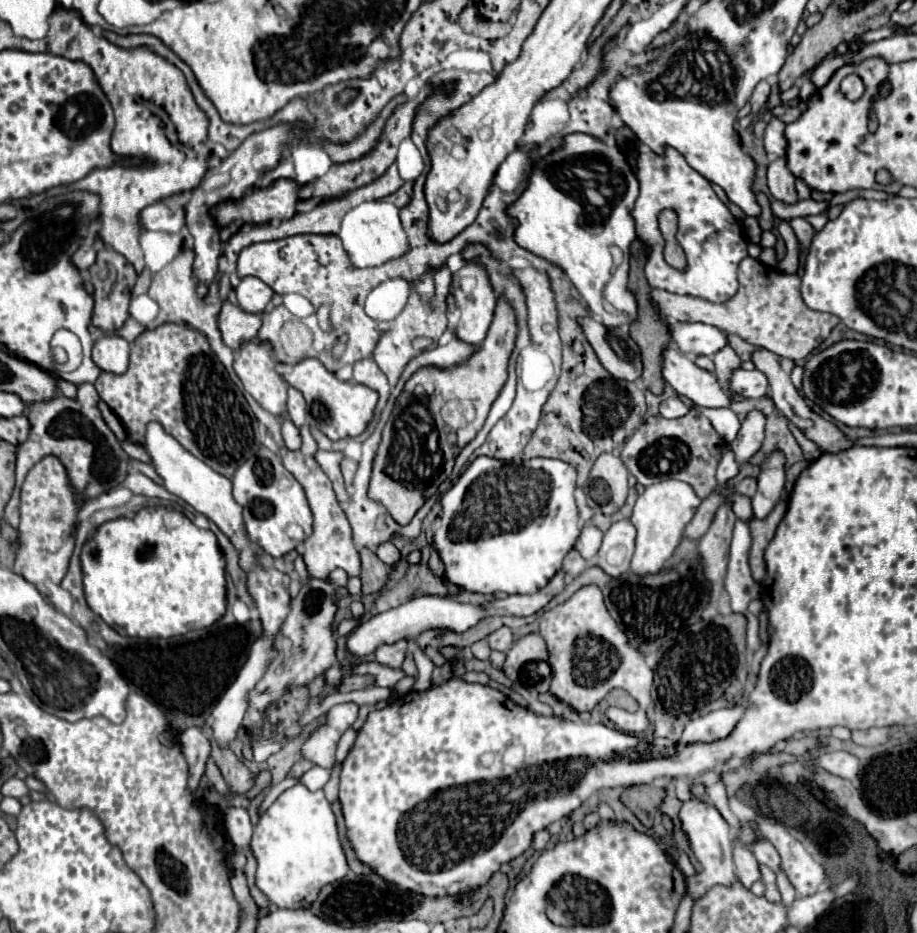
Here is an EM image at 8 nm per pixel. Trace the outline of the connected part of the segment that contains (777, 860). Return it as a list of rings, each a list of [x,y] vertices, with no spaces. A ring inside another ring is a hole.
[[[759,838],[753,844],[753,854],[759,860],[759,864],[769,866],[773,872],[779,872],[781,870],[781,856],[779,856],[779,852],[769,842],[765,842],[765,840]]]

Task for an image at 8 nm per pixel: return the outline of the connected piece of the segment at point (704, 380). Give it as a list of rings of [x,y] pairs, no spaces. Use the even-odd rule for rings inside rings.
[[[673,346],[663,350],[663,378],[673,386],[673,390],[691,400],[697,406],[723,408],[729,406],[729,396],[719,386],[717,378],[699,368],[687,356],[679,354]]]

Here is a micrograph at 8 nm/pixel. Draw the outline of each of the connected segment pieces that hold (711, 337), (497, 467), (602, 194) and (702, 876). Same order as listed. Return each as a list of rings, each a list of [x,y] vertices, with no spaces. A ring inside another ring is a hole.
[[[671,322],[669,332],[671,332],[671,342],[681,352],[711,356],[727,344],[727,336],[719,328],[709,324]]]
[[[487,456],[475,458],[457,484],[441,498],[443,510],[439,523],[442,526],[435,530],[434,539],[441,562],[445,564],[447,580],[467,592],[483,594],[531,594],[543,588],[559,572],[565,554],[575,546],[581,532],[579,510],[573,496],[575,478],[575,468],[563,460],[535,458],[535,468],[527,468]]]
[[[577,132],[563,136],[563,142],[557,150],[531,164],[527,188],[513,204],[505,208],[507,216],[519,222],[513,232],[515,242],[521,248],[559,266],[571,280],[571,284],[577,288],[581,298],[589,304],[593,316],[609,328],[621,326],[623,322],[631,324],[633,320],[637,320],[637,302],[627,288],[629,244],[635,240],[635,222],[631,218],[631,208],[637,196],[639,182],[615,138],[595,138]],[[611,246],[617,246],[623,252],[623,258],[615,260]]]
[[[687,800],[681,808],[679,814],[683,822],[683,830],[689,836],[693,854],[703,866],[703,872],[697,872],[695,876],[687,878],[687,892],[693,898],[703,896],[711,886],[715,884],[733,884],[735,874],[733,874],[733,832],[729,824],[723,820],[721,812],[711,804],[711,802],[701,802],[701,800]]]

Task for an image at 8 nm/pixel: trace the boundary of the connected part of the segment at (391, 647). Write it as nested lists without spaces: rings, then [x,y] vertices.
[[[399,640],[395,644],[381,644],[375,650],[375,660],[383,666],[399,668],[405,660],[405,650],[407,650],[407,640]]]

